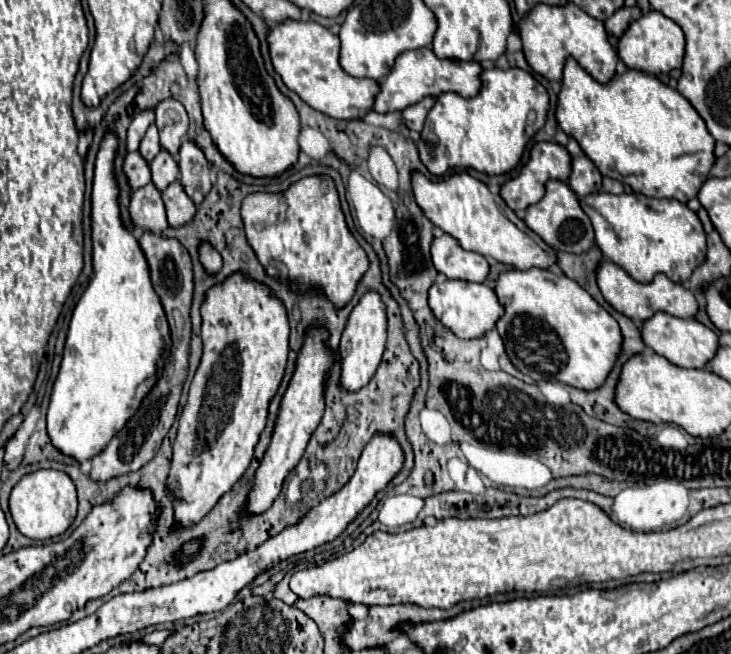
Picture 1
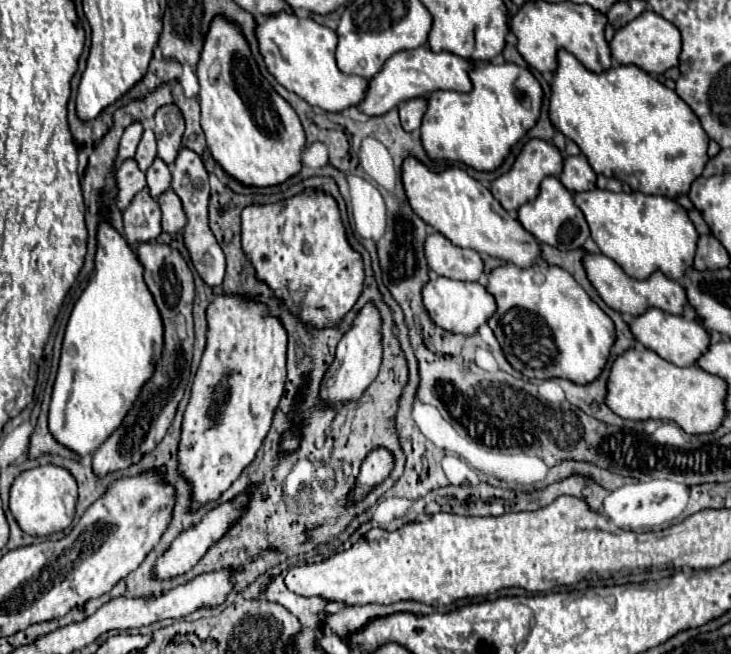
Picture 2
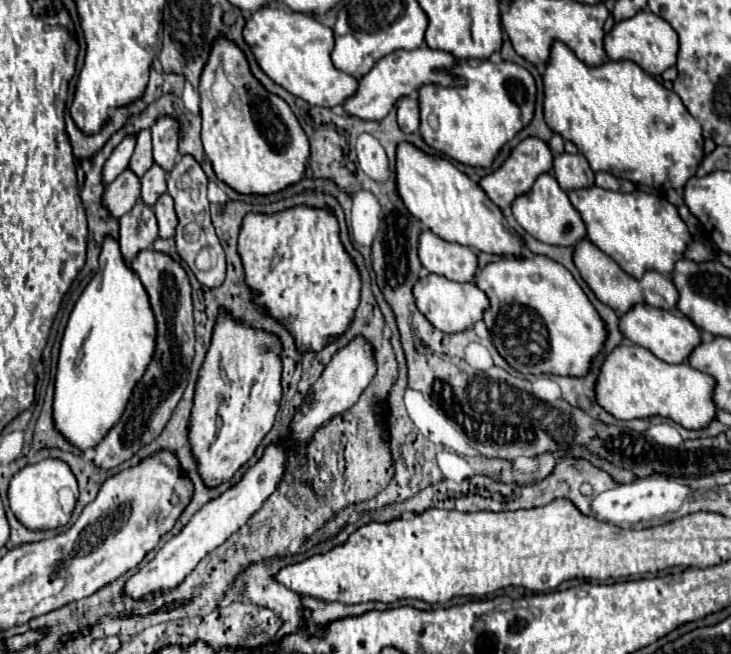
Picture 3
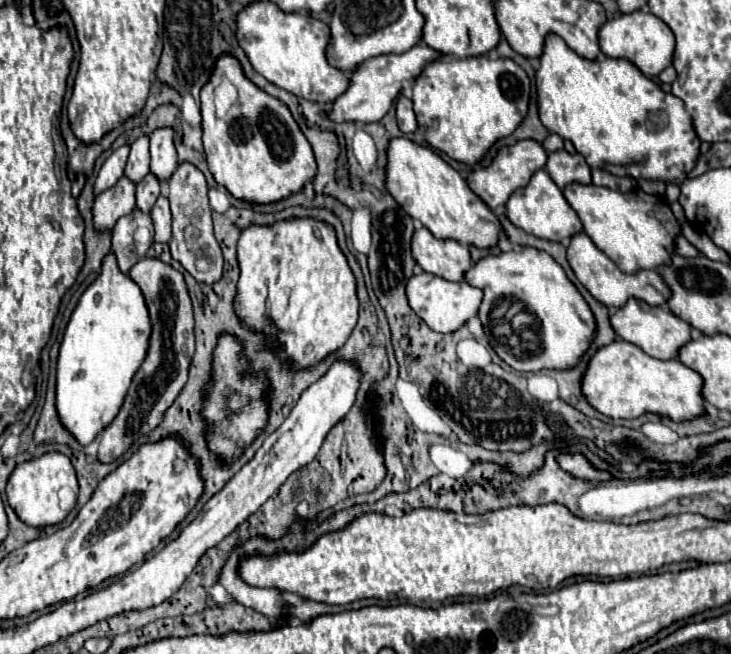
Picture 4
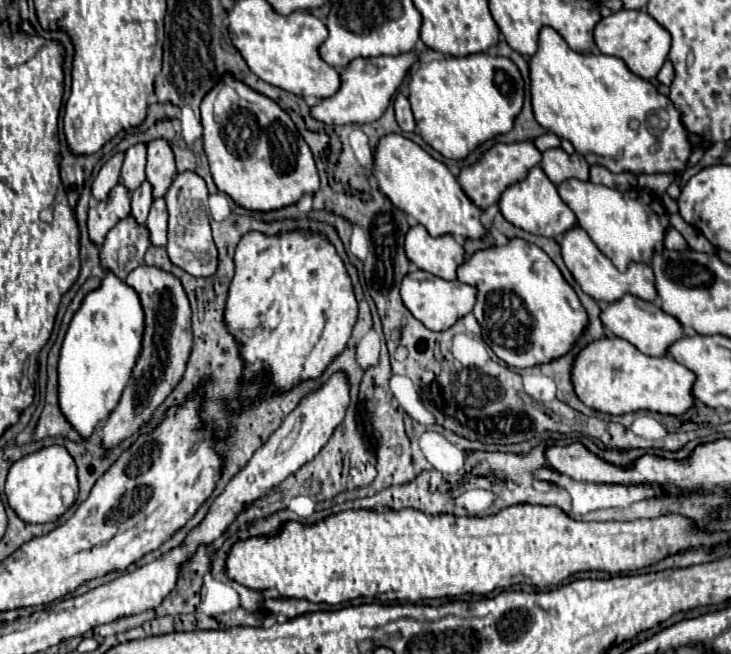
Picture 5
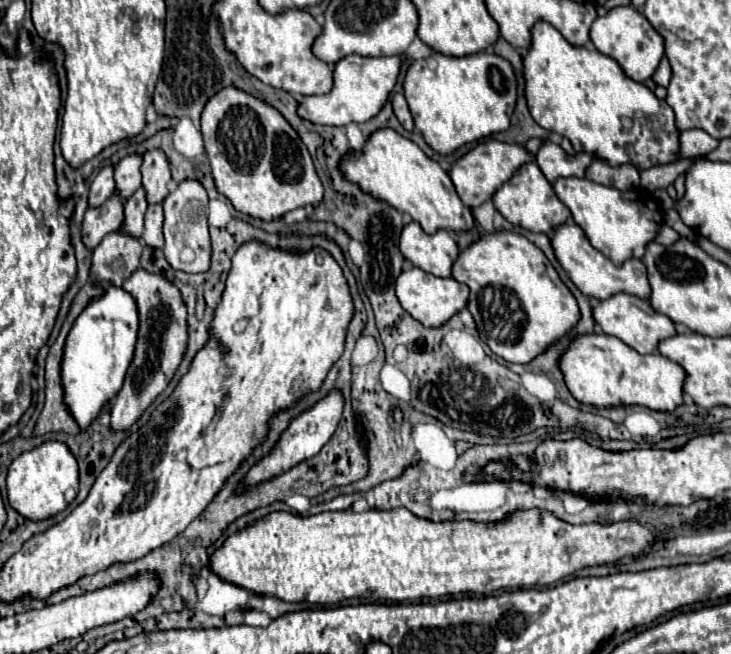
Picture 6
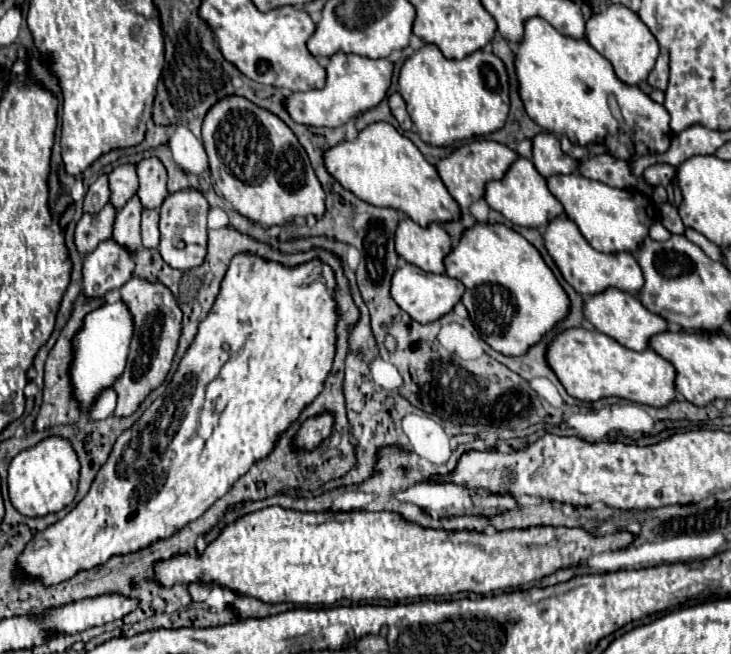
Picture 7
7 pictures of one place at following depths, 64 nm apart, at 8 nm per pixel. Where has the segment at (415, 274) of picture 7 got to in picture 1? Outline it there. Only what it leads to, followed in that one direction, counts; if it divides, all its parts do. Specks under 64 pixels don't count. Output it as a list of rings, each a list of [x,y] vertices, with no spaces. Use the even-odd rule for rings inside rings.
[[[438,278],[430,290],[428,290],[428,306],[434,312],[436,320],[440,320],[446,328],[450,328],[458,338],[480,338],[486,330],[496,326],[496,320],[500,318],[500,302],[496,300],[496,294],[492,288],[484,284],[464,282],[464,280],[446,280]]]

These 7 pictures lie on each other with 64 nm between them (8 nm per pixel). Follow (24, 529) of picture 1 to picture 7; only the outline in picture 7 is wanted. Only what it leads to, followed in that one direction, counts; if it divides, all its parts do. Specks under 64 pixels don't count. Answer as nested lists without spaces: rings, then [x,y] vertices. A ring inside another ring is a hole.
[[[48,436],[36,446],[22,450],[8,468],[8,492],[10,502],[24,516],[46,516],[58,512],[74,500],[78,486],[80,462],[72,444],[62,436]]]

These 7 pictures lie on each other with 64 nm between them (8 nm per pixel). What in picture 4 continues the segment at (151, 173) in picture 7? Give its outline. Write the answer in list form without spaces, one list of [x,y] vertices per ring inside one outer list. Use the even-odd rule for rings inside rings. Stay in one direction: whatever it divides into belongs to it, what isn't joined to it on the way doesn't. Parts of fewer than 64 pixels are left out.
[[[170,128],[156,130],[150,136],[150,172],[156,176],[160,184],[168,182],[172,172],[178,168],[172,136],[174,132]]]

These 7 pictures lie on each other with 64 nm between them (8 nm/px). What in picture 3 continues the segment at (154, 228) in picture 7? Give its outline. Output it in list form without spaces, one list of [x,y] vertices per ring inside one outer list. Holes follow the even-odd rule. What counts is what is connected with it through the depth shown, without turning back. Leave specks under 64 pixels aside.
[[[164,194],[160,200],[154,204],[156,220],[158,220],[158,238],[172,238],[174,228],[176,228],[176,214],[174,214],[174,200]]]

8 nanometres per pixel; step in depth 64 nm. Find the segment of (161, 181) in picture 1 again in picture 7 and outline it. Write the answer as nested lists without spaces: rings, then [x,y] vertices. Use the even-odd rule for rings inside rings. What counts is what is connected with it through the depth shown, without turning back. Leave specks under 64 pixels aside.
[[[134,196],[132,200],[128,200],[128,204],[114,218],[112,240],[132,254],[136,254],[142,248],[142,242],[140,242],[140,214],[142,214],[140,200],[138,200],[138,196]]]

